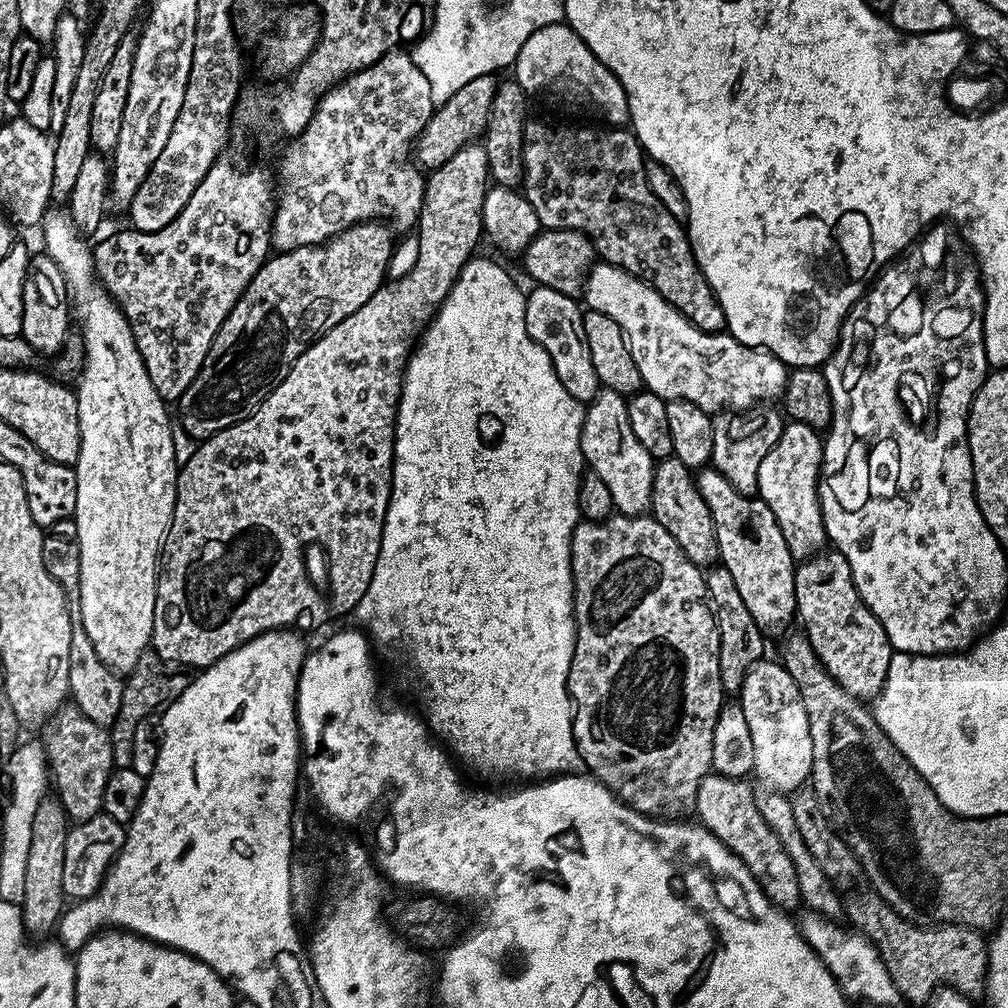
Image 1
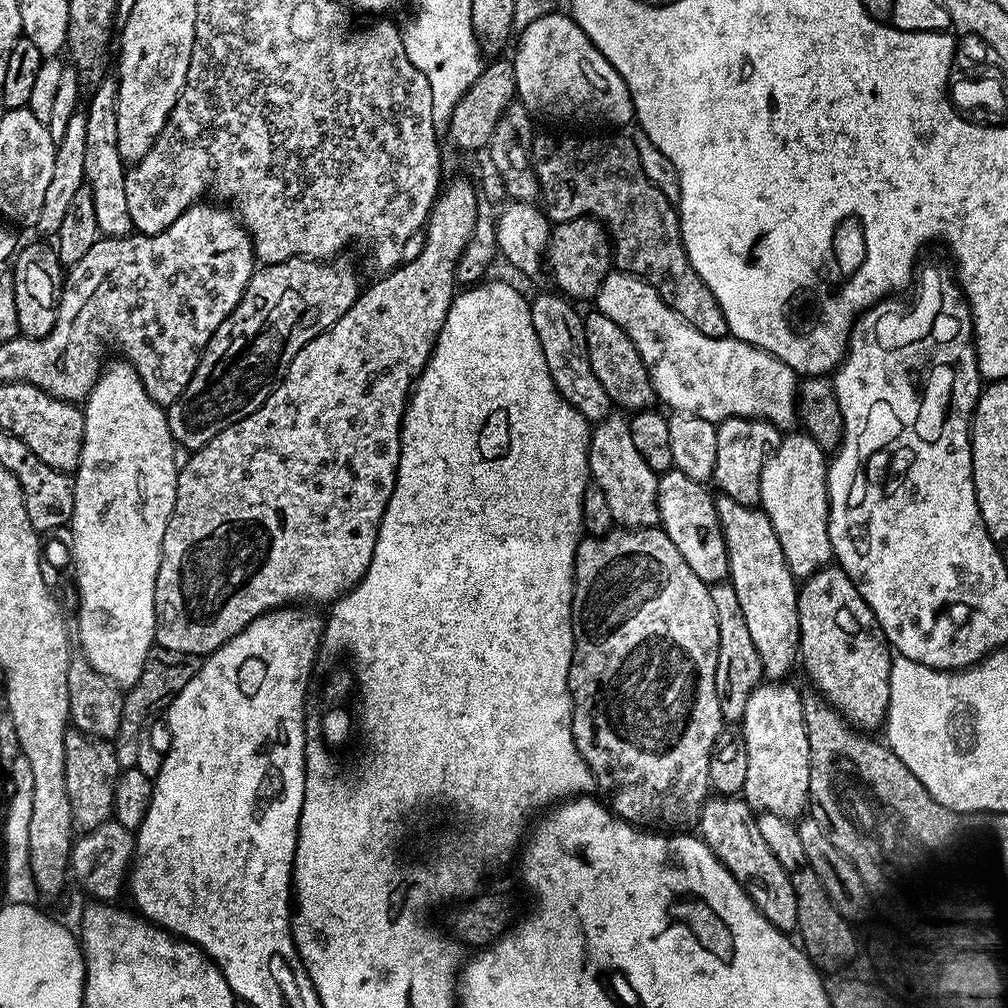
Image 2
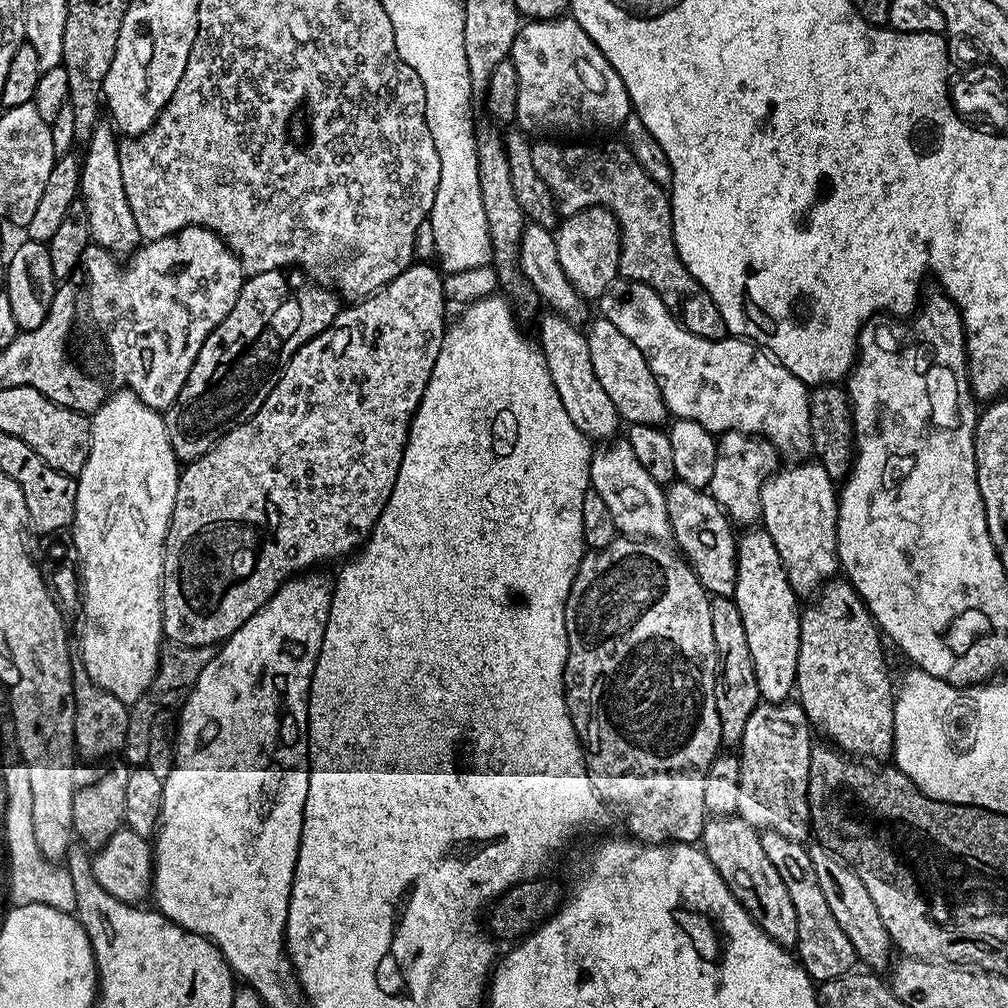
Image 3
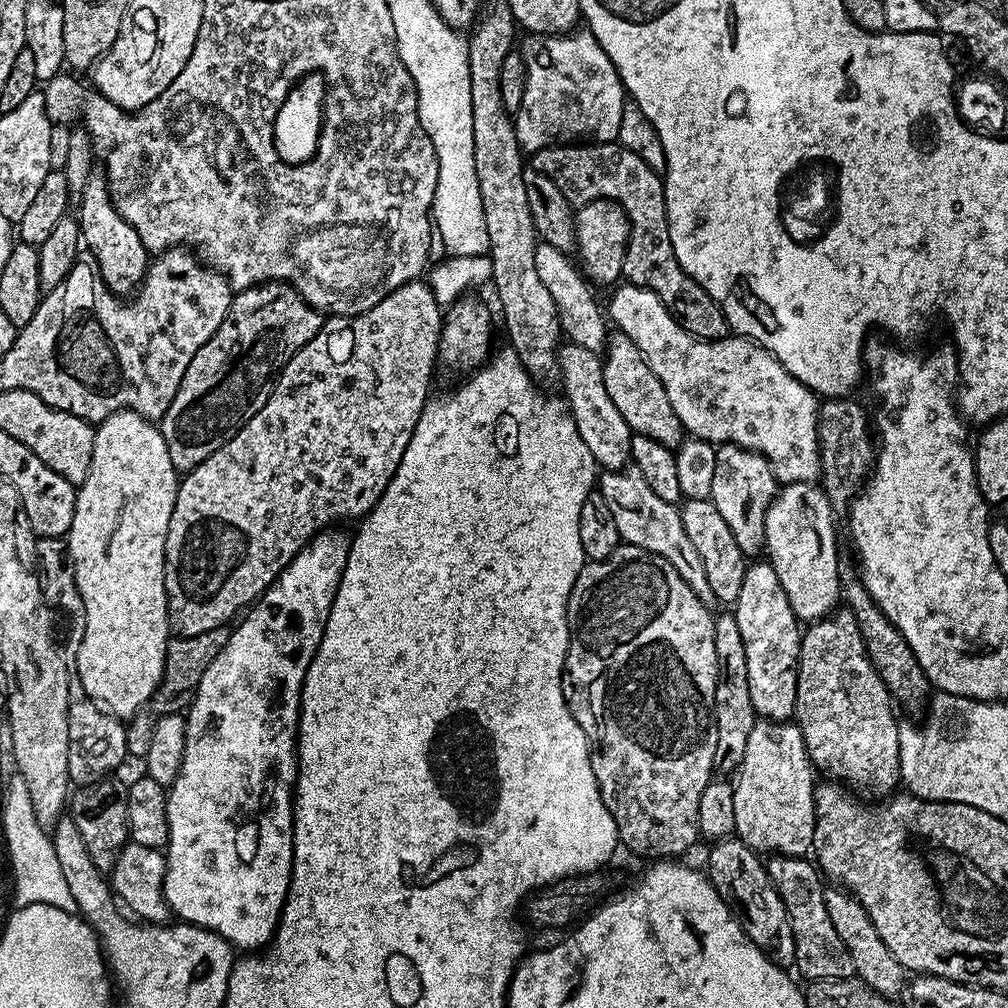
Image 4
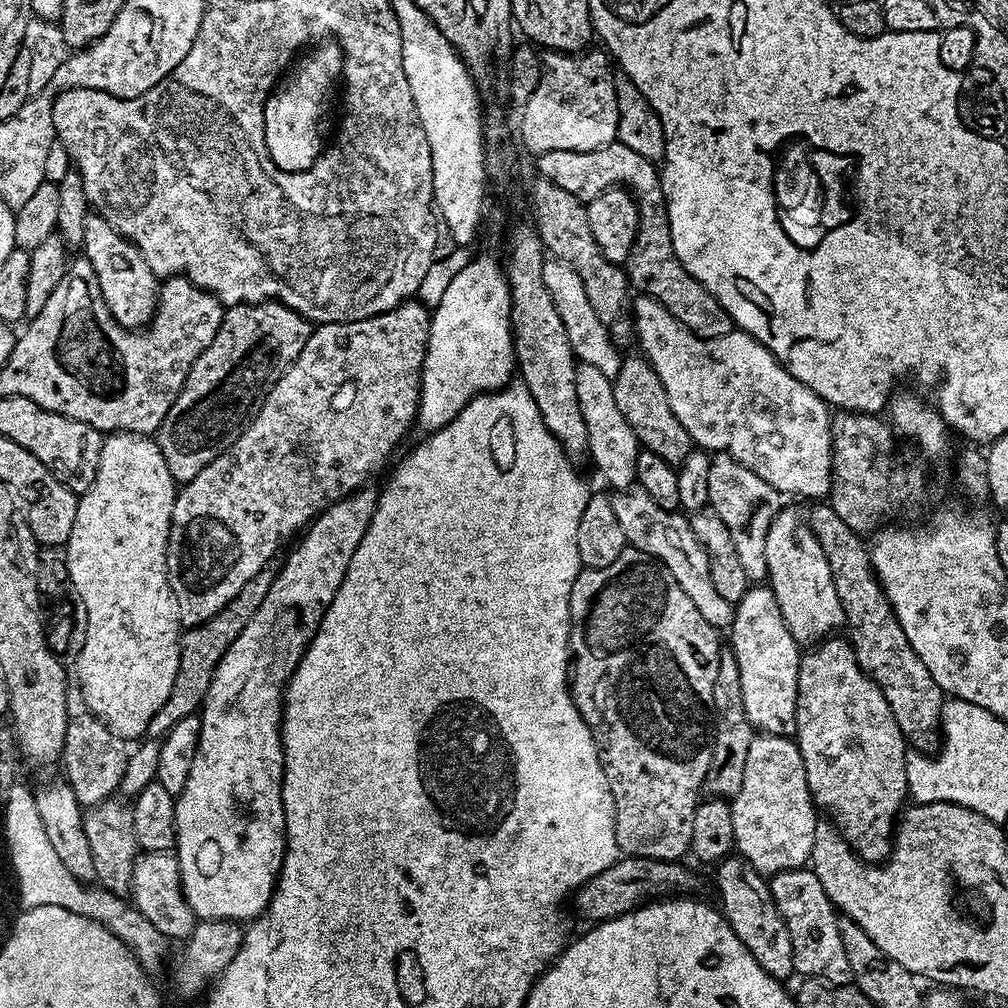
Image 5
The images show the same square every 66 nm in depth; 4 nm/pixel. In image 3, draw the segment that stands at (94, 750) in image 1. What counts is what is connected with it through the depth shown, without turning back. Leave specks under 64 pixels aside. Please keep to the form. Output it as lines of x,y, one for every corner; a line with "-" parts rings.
104,758
99,762
77,763
74,770
72,831
81,845
92,850
98,849
122,827
126,804
126,778
129,771
129,765
120,758

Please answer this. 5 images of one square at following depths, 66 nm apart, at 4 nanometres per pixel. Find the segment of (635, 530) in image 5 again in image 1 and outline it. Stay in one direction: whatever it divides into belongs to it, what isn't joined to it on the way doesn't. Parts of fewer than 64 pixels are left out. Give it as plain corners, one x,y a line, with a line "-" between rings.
604,388
584,409
582,454
585,465
606,482
613,509
621,516
643,516
652,506
654,461
630,430
628,401
614,390

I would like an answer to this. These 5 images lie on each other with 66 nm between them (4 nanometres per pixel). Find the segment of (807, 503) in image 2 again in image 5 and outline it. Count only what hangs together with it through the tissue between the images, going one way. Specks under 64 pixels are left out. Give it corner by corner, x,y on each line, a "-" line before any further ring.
791,506
781,508
766,534
766,566
767,583
797,645
811,645
844,624
844,611
838,602
838,590
834,590
830,562
826,562
826,554
812,533
811,523
805,517
803,520

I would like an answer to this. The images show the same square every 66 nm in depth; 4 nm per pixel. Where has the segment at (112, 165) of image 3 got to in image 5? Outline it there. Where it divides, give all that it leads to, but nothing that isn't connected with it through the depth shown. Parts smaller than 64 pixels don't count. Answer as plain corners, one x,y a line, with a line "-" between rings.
89,214
82,251
83,259
88,260
90,266
94,266
94,274
98,274
98,290
102,290
102,298
117,322
133,330
151,324
158,303
158,277
152,273
146,258
142,258
137,248
125,236
118,234
104,216

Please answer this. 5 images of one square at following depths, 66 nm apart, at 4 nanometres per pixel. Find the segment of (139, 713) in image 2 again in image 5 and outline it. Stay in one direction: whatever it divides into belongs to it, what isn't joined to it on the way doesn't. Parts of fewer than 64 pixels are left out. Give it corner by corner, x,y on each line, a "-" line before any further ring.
271,567
263,568
258,574
254,574
254,578
250,578
250,582
246,582
246,586
242,586
242,590
238,590
238,594
234,594
232,601
222,606
218,614
214,614
214,618
187,629
181,635
180,661
178,662
178,674
174,678
174,690
170,690
170,698
166,698
158,714
154,714
147,730
149,737
163,738
174,725
182,722
182,718
199,713
206,694
210,690
210,682
214,678
218,662
226,654
226,650
234,646
234,638
238,638
238,634
246,630
250,618
254,618
254,610
262,606
262,598
266,598
270,590
273,575

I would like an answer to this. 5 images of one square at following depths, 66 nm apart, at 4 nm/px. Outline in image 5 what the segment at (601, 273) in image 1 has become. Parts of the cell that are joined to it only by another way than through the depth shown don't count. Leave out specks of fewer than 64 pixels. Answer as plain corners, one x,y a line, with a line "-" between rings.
643,294
635,297
630,312
634,317
634,334
638,339
638,344
644,347
642,349
643,355
646,357
648,363
651,364
652,369
658,374
658,378
662,378
662,386
666,386
666,394
670,398
670,406
678,418
678,422
682,422
682,426
686,426
689,432
695,434
697,437
708,436
708,445
706,445
706,448
709,453
728,453
729,456
733,456
738,462
742,462
742,466
754,470
754,474
758,474
758,478
762,478
764,482
770,482
770,486
774,486
774,490
787,494
789,497
791,497
790,495
809,496
809,501
820,502
831,493
833,413
830,411
829,405
824,403
823,398
817,392
810,390
801,380
791,376
788,373
787,367
777,357
773,356
763,344
759,344
748,332
734,330
722,338
703,340
701,336
695,336
687,328
683,328
666,310
666,306
662,306
656,300
652,300
649,296

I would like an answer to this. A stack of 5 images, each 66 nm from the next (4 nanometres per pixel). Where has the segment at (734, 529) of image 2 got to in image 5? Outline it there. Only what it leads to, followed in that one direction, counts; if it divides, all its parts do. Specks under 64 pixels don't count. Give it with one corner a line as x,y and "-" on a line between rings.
752,586
735,605
730,647
742,677
742,704
753,729
770,736
791,737
796,731
796,699
801,649
778,610
771,587

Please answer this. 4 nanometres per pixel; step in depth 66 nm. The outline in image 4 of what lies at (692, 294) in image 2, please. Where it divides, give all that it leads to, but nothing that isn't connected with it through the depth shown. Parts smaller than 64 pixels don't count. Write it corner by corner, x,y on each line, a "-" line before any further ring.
565,142
551,144
531,153
531,167
536,168
572,205
589,204
595,200
617,200
626,210
630,220
630,238
626,250
623,279
629,284
637,284
654,293
668,308
670,315
685,332
698,340
723,340
730,329
726,314
714,298
690,278
674,254
670,242
670,226
666,218
666,198
661,173
646,166
634,150
626,150
619,142

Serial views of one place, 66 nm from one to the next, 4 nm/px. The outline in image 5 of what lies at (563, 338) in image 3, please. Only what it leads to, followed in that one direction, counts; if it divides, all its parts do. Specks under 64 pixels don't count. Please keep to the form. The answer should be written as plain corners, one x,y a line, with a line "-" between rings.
577,363
576,381
578,382
578,406
582,406
582,418
588,431
588,451
590,460
596,463
598,471
612,490
628,490
637,483
636,463
642,451
636,441
630,422
626,422
626,414
618,410
618,402
612,389
613,377
602,374
589,364

